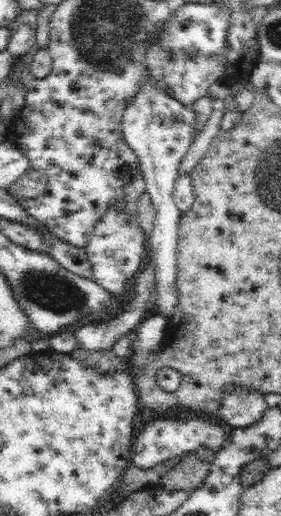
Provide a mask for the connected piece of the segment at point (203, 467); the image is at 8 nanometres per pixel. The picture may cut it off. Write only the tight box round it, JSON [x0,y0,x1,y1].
[160,456,210,494]

